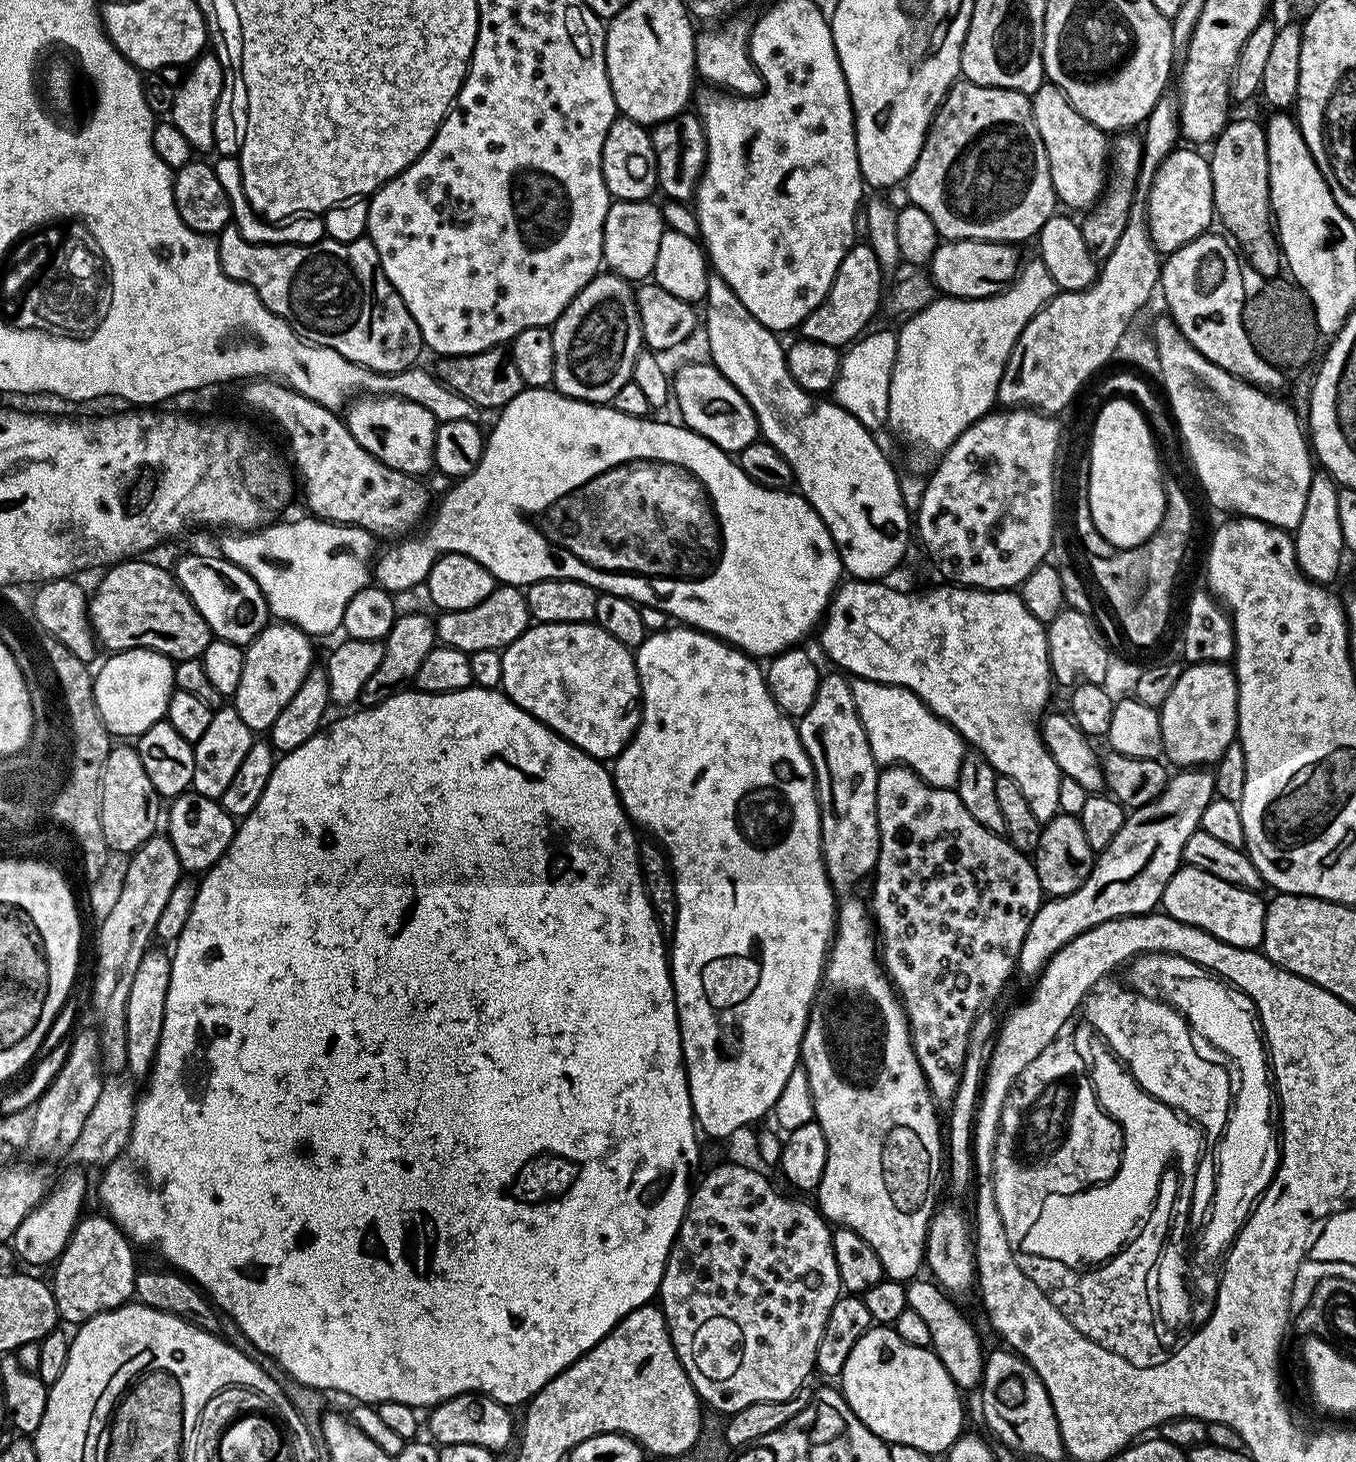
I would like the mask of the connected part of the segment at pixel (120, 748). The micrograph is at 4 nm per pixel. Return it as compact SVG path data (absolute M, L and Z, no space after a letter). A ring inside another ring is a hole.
M117 743L109 750L100 779L102 838L106 838L109 849L116 854L136 852L150 837L157 835L156 823L162 820L162 800L156 795L154 782L146 778L146 769L135 747L128 745L127 748L124 744L127 743Z

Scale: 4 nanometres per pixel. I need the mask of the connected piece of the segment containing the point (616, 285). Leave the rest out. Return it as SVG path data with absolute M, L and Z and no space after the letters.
M597 274L566 306L564 313L551 325L554 338L554 378L552 384L563 396L584 400L587 404L607 405L632 379L635 360L645 347L643 326L636 306L636 291L629 281L615 274Z

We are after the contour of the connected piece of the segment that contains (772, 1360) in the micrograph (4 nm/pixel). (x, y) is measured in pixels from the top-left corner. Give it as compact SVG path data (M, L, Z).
M721 1162L704 1176L700 1185L691 1189L688 1198L688 1209L680 1223L676 1241L672 1244L672 1253L662 1274L658 1293L659 1307L664 1309L664 1317L668 1323L668 1333L674 1342L674 1350L694 1386L696 1395L705 1405L717 1408L723 1414L731 1414L746 1406L754 1406L754 1402L782 1402L795 1396L805 1387L808 1375L813 1375L818 1354L818 1342L822 1342L822 1330L826 1330L826 1318L830 1318L830 1310L834 1310L834 1302L842 1295L838 1278L838 1262L834 1262L834 1246L832 1245L833 1229L829 1221L820 1215L811 1203L803 1204L800 1200L791 1200L788 1196L776 1192L769 1177L755 1173L743 1166L729 1162Z

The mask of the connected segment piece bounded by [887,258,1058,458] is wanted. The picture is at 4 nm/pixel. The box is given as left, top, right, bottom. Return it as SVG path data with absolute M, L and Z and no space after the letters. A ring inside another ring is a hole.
M1032 258L1017 272L1015 280L998 294L977 300L941 295L917 316L901 323L896 337L896 365L890 378L887 427L916 452L929 452L933 458L947 452L970 425L993 411L1004 367L1022 330L1026 330L1034 314L1038 314L1057 292L1050 270L1046 270L1039 258Z

